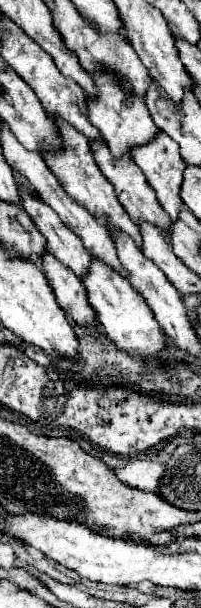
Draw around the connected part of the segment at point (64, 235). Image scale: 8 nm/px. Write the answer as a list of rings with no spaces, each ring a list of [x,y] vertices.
[[[22,193],[22,203],[38,231],[46,237],[48,251],[68,269],[72,269],[80,279],[84,279],[90,271],[92,257],[90,253],[80,245],[80,239],[70,233],[70,229],[62,223],[62,219],[44,203],[44,201],[32,201],[28,193]]]

